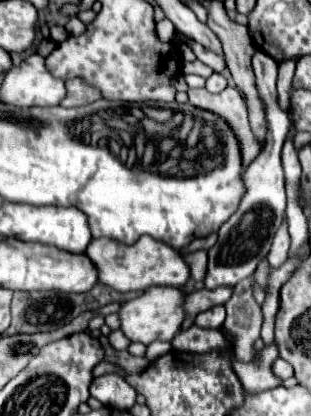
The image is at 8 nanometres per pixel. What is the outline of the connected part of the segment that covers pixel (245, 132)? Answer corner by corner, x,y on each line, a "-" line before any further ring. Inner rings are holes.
206,88
202,90
188,90
188,102
198,106
198,108
206,108
218,116
222,116
236,132
240,144
242,144
242,158
244,158
244,168
248,168
248,164
258,156
260,152
260,144
254,138
250,124
248,124
248,108
246,108
246,100
244,96
236,90
236,88
226,88
220,94
212,94

